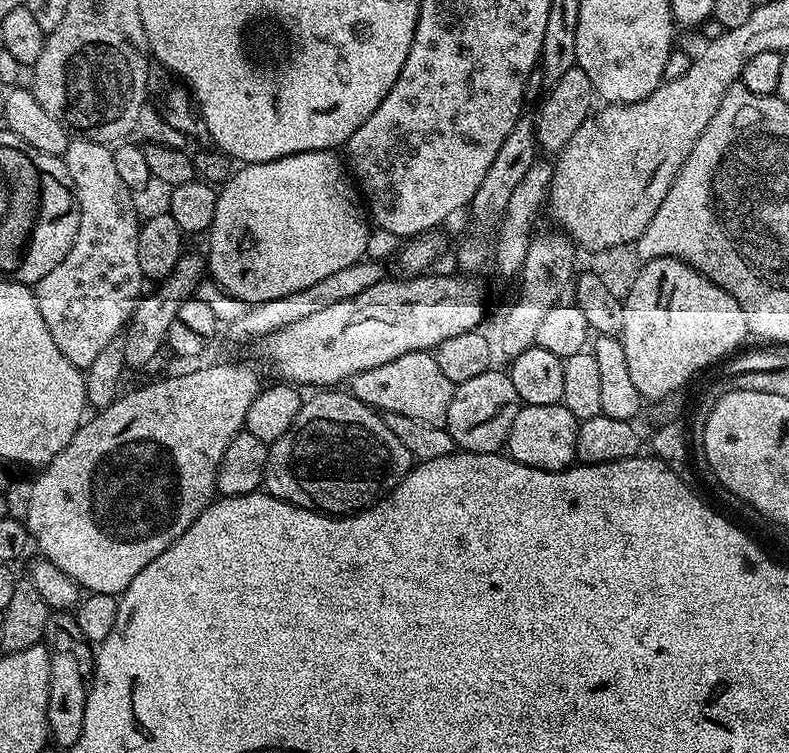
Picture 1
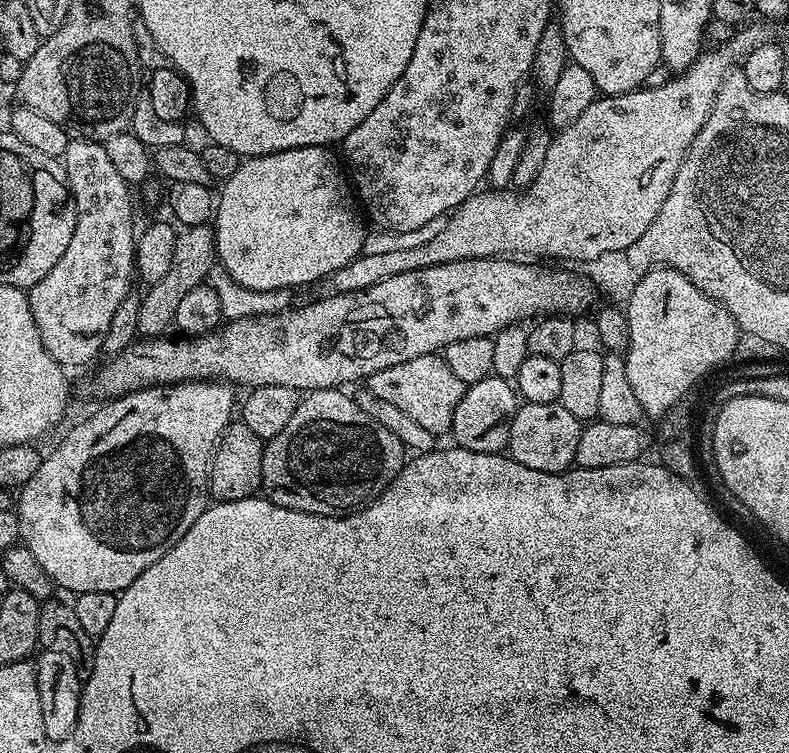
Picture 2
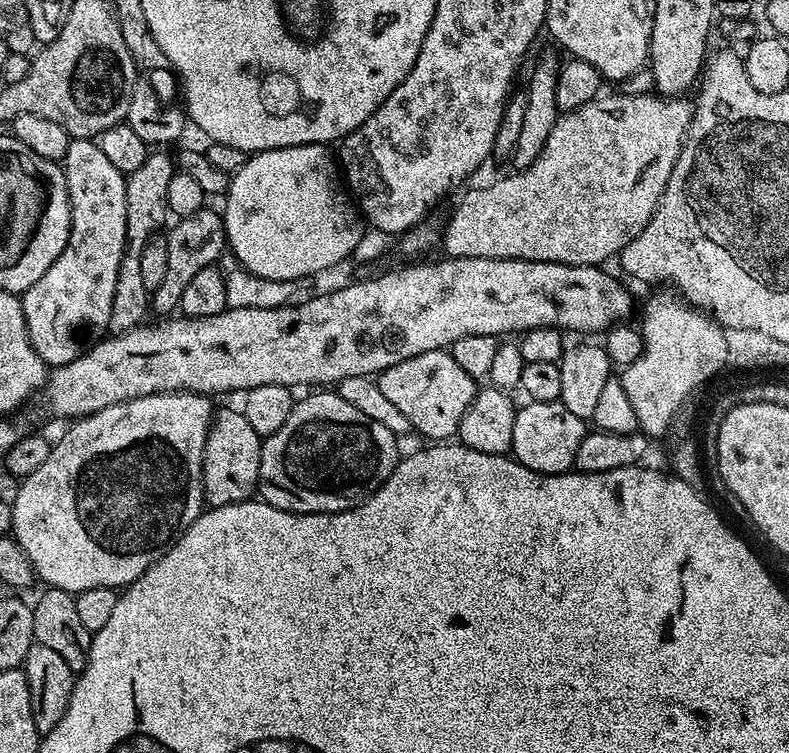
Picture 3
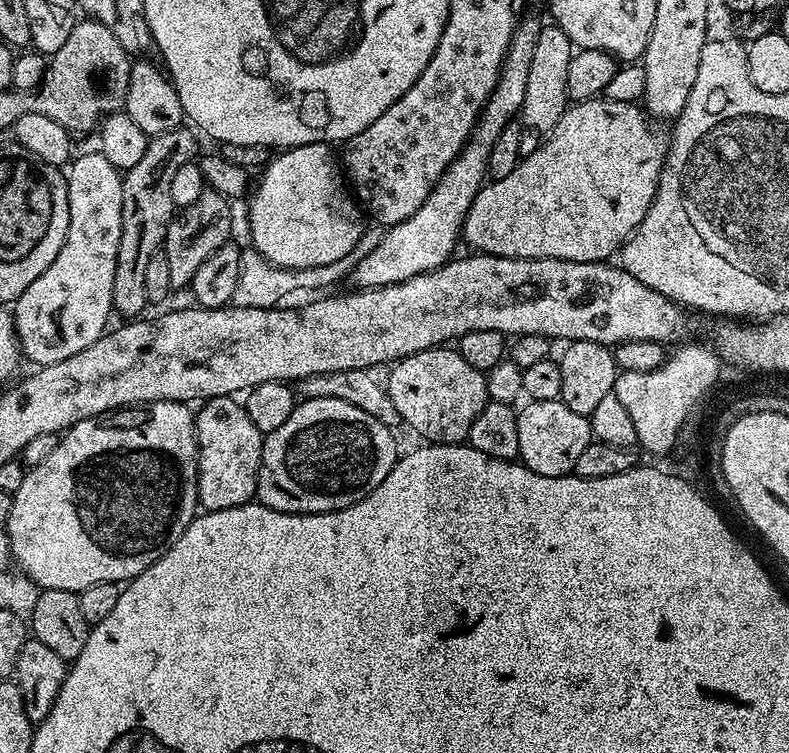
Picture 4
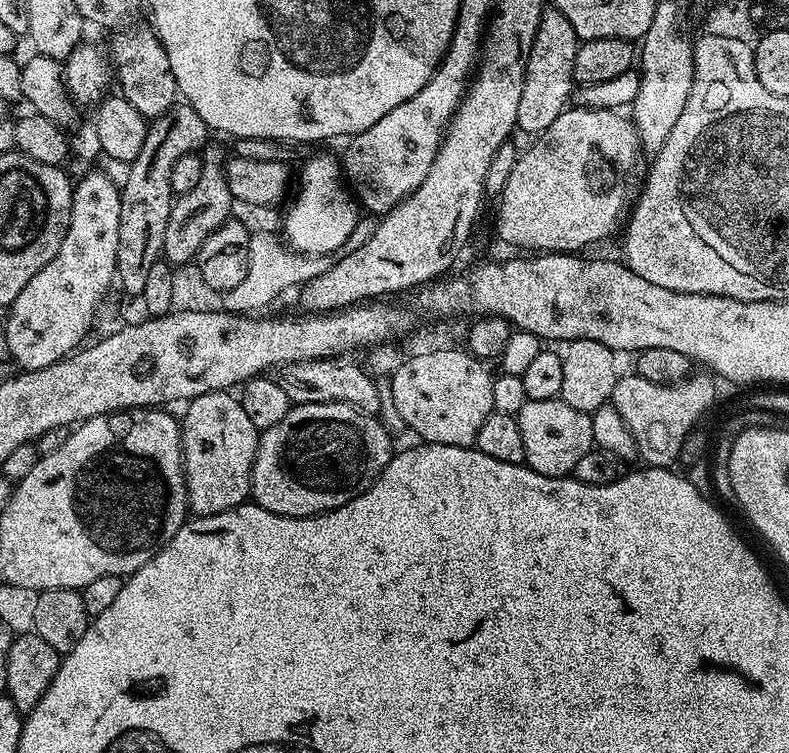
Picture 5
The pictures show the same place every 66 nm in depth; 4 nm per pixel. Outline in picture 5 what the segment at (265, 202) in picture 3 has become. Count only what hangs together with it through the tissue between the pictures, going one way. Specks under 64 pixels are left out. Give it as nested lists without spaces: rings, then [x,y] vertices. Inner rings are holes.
[[[312,156],[300,172],[296,201],[284,212],[283,239],[305,257],[328,256],[345,247],[362,215],[362,209],[342,179],[342,164],[332,156]],[[345,188],[345,189],[344,189]],[[340,248],[340,249],[339,249]]]

